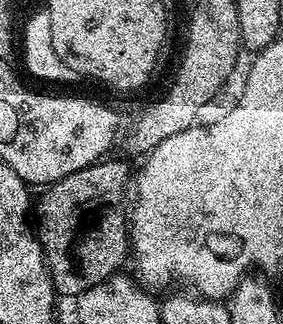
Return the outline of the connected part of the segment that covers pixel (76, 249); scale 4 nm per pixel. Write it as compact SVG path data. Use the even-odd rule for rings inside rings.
M111 158L52 183L34 206L34 229L50 267L52 286L68 300L112 277L130 254L130 214L126 206L124 210L124 185L129 185L130 174L128 178L126 163Z

